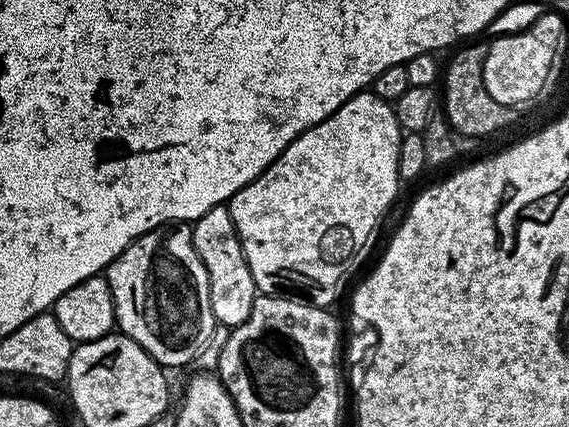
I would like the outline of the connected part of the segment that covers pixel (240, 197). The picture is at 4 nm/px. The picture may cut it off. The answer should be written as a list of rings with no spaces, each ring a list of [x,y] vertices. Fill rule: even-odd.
[[[371,91],[357,93],[347,103],[343,103],[327,119],[323,119],[315,127],[303,131],[285,150],[276,157],[273,162],[263,170],[249,185],[244,185],[238,193],[229,198],[227,208],[231,219],[235,223],[237,238],[241,240],[241,250],[247,259],[247,267],[251,267],[253,282],[257,284],[258,294],[270,297],[292,297],[300,299],[310,305],[322,307],[332,306],[332,301],[341,293],[341,284],[349,273],[353,261],[361,257],[361,252],[369,245],[369,236],[377,229],[381,216],[389,209],[389,204],[397,197],[397,185],[399,186],[399,147],[403,130],[397,121],[397,116],[390,102],[379,99]]]

